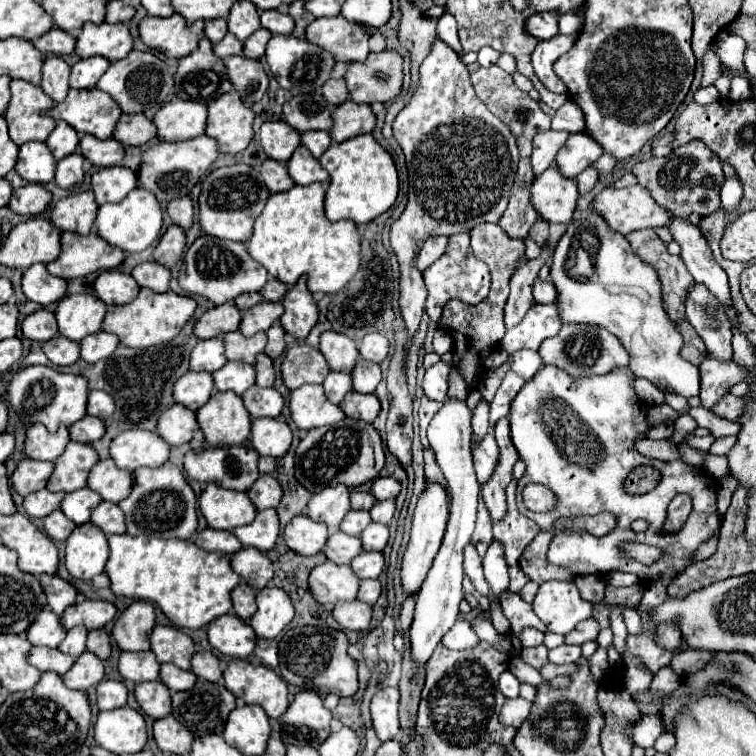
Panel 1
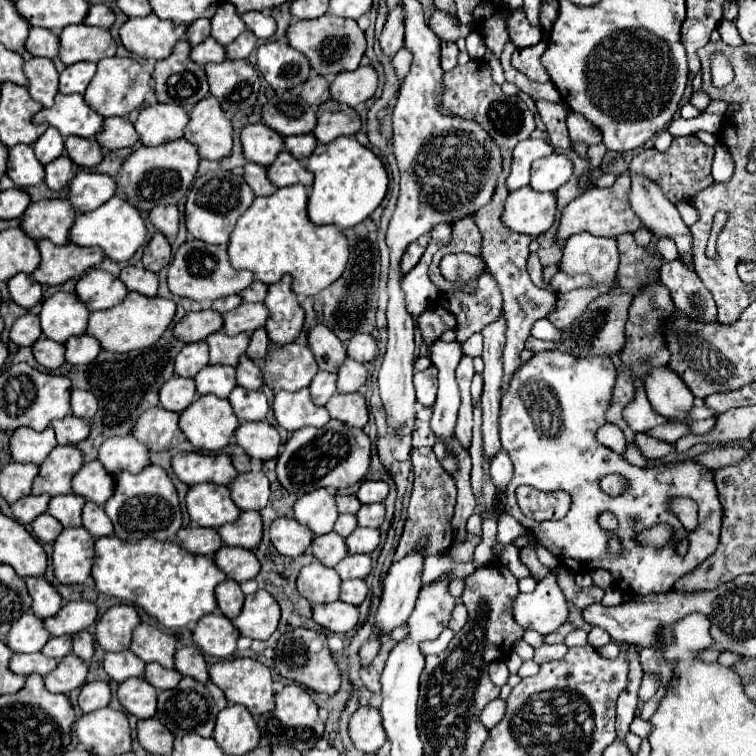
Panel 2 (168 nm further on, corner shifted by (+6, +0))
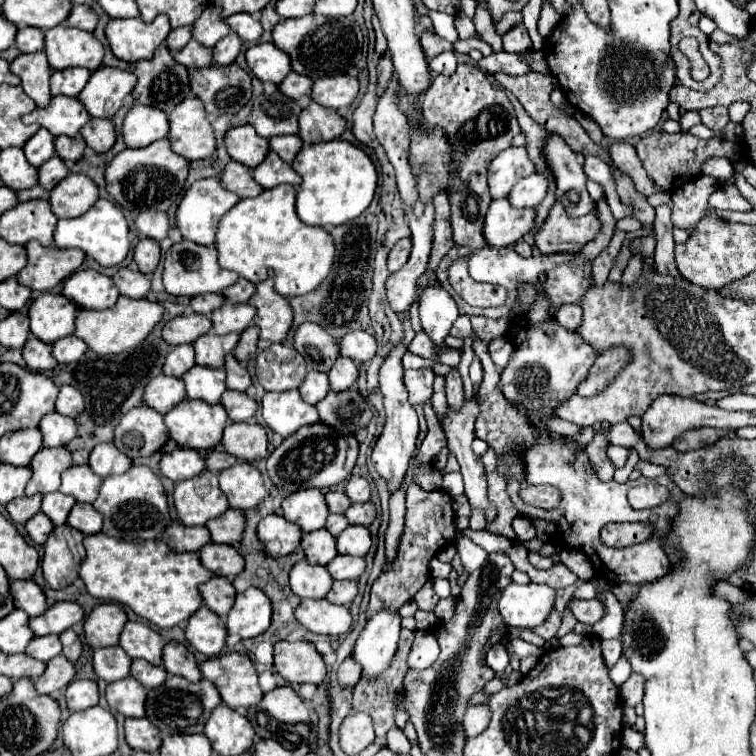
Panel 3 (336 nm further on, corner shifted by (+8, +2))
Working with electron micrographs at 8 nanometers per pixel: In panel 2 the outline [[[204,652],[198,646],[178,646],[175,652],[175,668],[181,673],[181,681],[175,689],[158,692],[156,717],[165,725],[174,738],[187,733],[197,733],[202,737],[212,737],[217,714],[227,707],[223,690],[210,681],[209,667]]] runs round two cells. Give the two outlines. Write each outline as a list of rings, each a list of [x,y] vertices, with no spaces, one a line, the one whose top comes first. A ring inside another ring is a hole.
[[[178,646],[175,652],[175,668],[181,676],[192,677],[200,683],[208,683],[210,680],[209,667],[204,652],[198,646]]]
[[[182,676],[175,689],[158,692],[156,717],[165,725],[174,738],[184,737],[187,733],[197,733],[202,737],[212,737],[217,714],[227,707],[223,690],[209,680],[200,683],[192,677]]]

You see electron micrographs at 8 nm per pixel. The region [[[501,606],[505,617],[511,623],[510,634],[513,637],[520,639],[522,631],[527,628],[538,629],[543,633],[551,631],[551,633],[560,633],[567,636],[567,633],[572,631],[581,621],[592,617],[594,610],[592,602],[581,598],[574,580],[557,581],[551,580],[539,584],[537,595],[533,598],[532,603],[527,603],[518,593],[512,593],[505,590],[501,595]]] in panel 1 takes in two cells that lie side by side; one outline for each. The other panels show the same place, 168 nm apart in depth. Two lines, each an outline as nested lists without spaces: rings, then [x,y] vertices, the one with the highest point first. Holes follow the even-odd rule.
[[[551,580],[539,584],[531,603],[546,631],[567,636],[581,621],[592,617],[592,602],[581,598],[574,580]]]
[[[505,590],[501,595],[501,606],[505,617],[511,623],[510,634],[520,639],[522,631],[527,628],[538,629],[546,633],[544,623],[536,617],[531,603],[527,603],[518,593]]]

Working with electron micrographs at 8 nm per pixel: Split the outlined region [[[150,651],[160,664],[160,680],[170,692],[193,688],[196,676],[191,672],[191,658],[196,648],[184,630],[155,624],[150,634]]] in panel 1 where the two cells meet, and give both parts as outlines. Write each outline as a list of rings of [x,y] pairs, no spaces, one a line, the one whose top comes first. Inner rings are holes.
[[[155,624],[150,634],[150,651],[159,664],[170,663],[178,669],[191,670],[191,658],[196,648],[193,638],[184,630]]]
[[[170,663],[160,664],[159,677],[170,692],[189,691],[196,683],[196,676],[191,670],[178,669]]]

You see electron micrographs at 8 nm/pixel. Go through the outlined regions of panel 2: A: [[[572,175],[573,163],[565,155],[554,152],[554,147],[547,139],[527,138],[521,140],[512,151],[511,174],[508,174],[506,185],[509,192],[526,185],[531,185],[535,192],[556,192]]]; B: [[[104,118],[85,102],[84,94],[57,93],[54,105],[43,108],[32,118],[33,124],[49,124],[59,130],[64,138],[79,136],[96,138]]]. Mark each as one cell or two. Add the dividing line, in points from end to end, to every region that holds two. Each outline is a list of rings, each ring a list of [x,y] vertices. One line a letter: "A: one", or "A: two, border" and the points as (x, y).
A: two, border (553, 152), (538, 158), (532, 164), (529, 178), (530, 184)
B: one

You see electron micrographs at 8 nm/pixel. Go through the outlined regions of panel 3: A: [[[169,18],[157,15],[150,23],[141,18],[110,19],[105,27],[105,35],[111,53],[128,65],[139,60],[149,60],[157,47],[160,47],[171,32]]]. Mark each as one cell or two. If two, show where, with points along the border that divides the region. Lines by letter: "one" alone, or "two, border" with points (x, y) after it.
A: one

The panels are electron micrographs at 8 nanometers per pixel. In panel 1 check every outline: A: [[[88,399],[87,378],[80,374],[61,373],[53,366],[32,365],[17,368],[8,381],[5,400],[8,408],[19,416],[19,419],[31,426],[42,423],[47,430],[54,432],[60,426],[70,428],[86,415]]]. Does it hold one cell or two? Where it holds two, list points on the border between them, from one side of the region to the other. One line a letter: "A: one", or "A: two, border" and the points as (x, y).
A: one

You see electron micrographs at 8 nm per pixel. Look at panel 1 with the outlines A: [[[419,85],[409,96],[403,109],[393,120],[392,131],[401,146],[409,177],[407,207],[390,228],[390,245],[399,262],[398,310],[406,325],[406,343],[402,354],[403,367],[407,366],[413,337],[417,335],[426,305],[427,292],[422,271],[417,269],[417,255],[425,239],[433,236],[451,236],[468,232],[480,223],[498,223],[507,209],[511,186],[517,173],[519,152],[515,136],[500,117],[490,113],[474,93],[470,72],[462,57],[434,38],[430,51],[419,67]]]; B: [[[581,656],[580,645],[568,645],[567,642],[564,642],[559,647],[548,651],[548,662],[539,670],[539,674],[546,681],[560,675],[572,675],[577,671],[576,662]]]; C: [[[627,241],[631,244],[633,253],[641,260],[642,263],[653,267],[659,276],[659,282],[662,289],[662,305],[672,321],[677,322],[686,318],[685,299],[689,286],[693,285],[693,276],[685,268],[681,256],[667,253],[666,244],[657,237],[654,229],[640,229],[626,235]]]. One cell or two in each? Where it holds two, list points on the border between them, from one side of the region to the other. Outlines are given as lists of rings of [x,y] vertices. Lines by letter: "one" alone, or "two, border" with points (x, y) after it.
A: one
B: two, border (548, 662), (562, 663), (575, 663)
C: one

